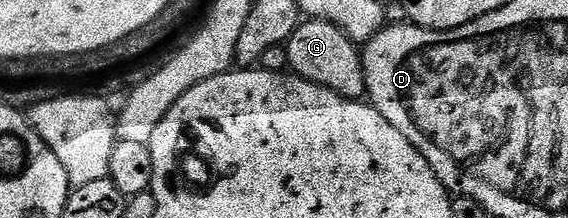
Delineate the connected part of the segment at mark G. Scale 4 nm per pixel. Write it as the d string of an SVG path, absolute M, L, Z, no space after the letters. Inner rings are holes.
M307 18L299 22L298 28L294 30L292 37L286 40L284 46L290 62L289 70L298 78L335 91L345 99L362 101L367 98L359 44L346 36L335 23Z

